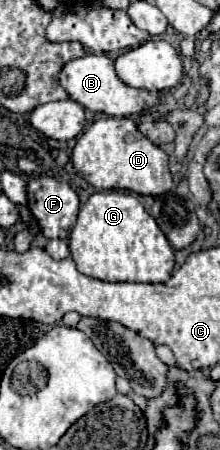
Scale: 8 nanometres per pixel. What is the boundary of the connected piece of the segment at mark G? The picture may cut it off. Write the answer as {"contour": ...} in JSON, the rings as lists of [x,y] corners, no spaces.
{"contour":[[[95,193],[81,207],[77,223],[69,235],[69,251],[83,275],[101,281],[163,283],[171,277],[175,257],[165,233],[145,207],[129,193]]]}

